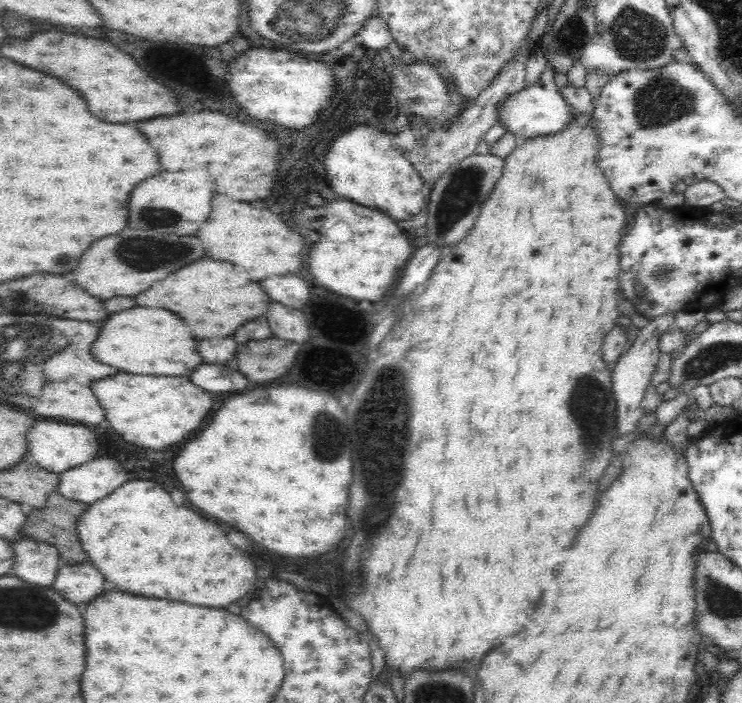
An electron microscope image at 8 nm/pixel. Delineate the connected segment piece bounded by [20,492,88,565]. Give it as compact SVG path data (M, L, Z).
M52 492L47 496L45 505L41 509L26 509L25 521L20 528L20 535L34 541L44 541L51 544L57 550L63 564L77 565L78 563L88 562L75 526L77 518L86 508L88 508L86 504L64 498L58 492Z

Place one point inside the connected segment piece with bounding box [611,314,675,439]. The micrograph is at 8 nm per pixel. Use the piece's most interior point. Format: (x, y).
(630, 376)

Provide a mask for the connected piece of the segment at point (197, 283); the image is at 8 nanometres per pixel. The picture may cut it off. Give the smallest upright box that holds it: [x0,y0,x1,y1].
[132,260,268,338]

